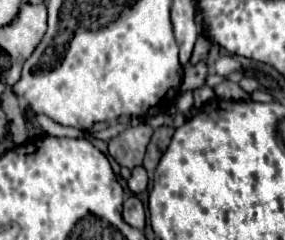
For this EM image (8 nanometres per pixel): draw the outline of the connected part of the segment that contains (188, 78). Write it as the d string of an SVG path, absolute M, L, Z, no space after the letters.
M205 61L193 65L193 67L187 67L185 73L183 73L183 85L181 85L181 91L193 91L197 87L203 85L205 81L205 75L207 75L207 65Z

